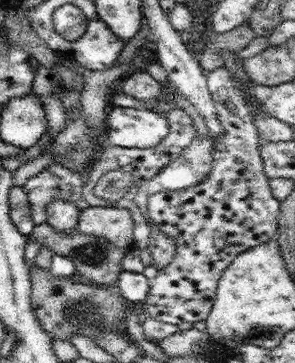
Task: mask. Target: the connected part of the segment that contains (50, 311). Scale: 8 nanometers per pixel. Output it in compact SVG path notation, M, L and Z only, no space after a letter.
M32 264L29 268L31 275L31 301L34 315L41 323L42 329L45 329L54 339L68 340L68 336L74 334L82 334L89 338L98 338L102 332L108 330L120 330L127 333L126 318L128 309L132 306L131 302L123 298L123 294L119 292L117 283L113 286L97 286L86 285L72 282L65 276L56 275L50 268L42 269L39 265Z

